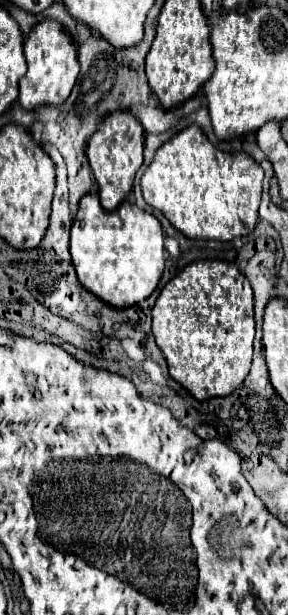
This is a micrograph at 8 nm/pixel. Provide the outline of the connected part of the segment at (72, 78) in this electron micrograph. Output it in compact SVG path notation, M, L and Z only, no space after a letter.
M44 20L36 24L30 32L30 36L24 42L24 58L28 64L28 70L24 78L20 78L20 104L26 110L38 108L38 106L62 106L66 98L70 96L70 90L78 78L80 66L76 58L76 46L66 32L64 26L56 20Z

